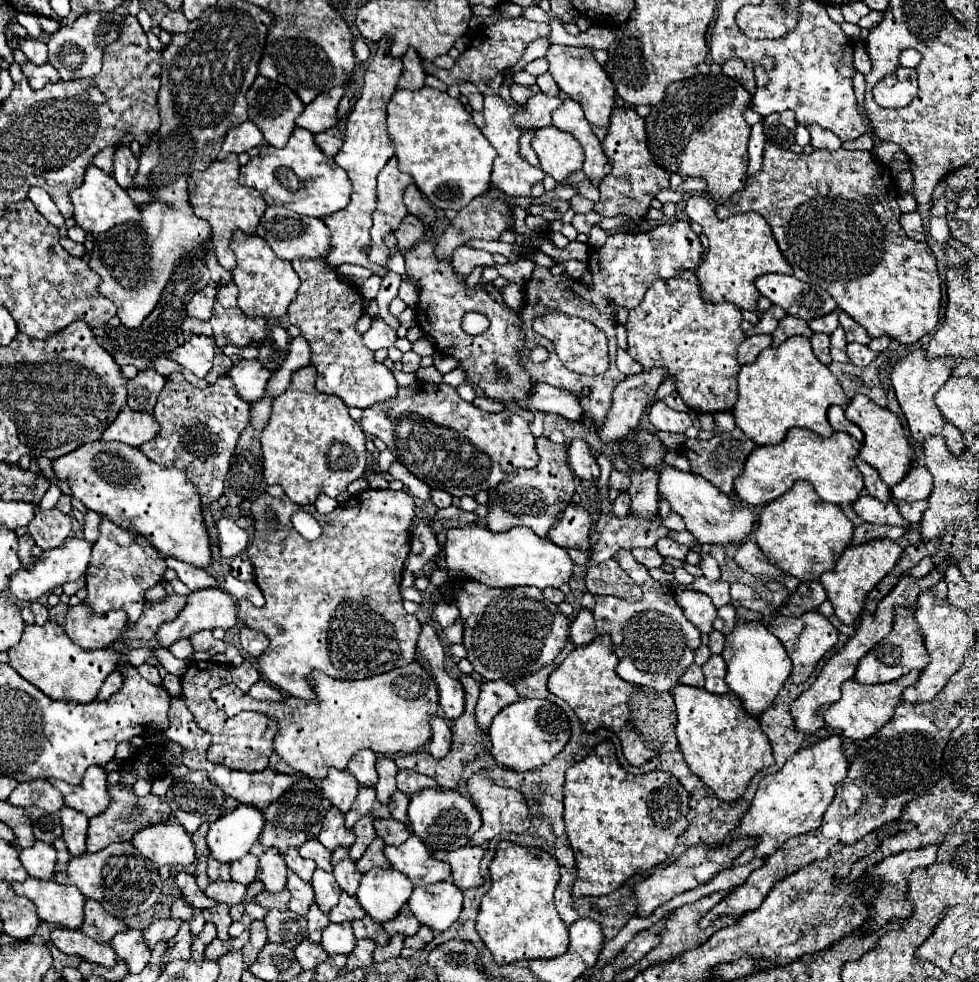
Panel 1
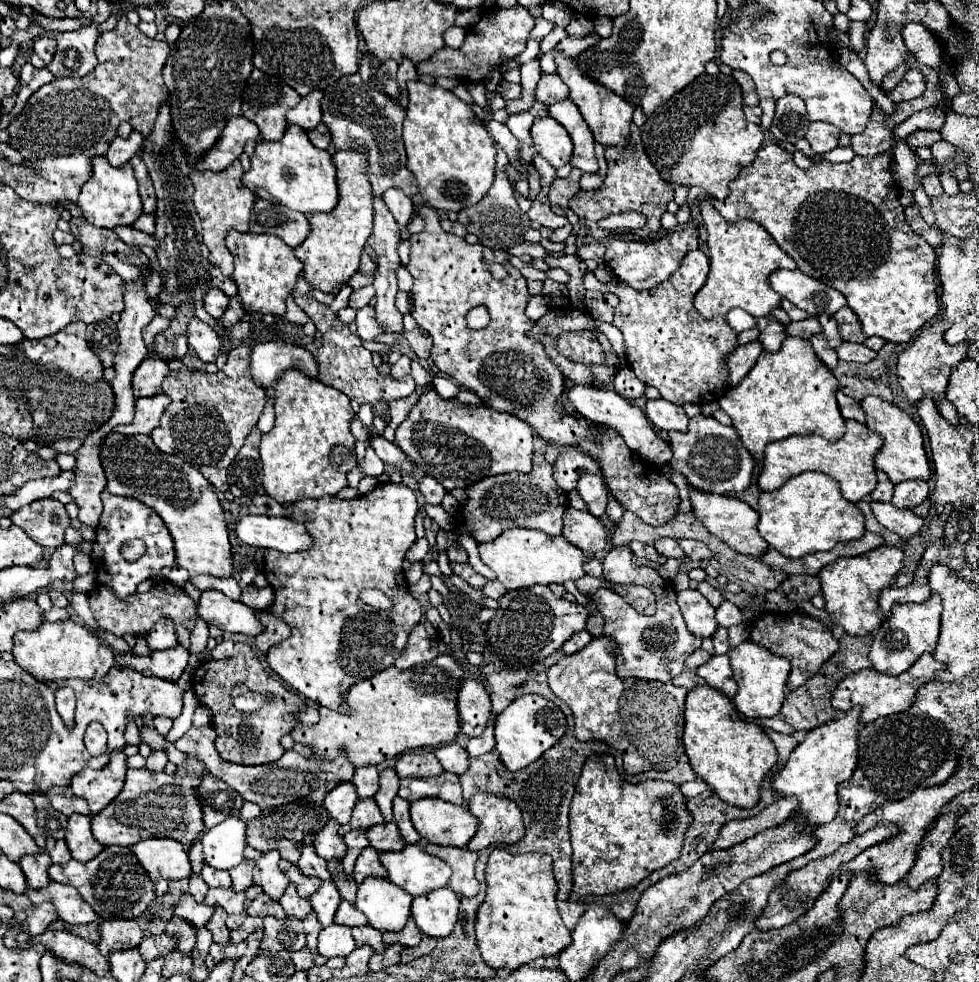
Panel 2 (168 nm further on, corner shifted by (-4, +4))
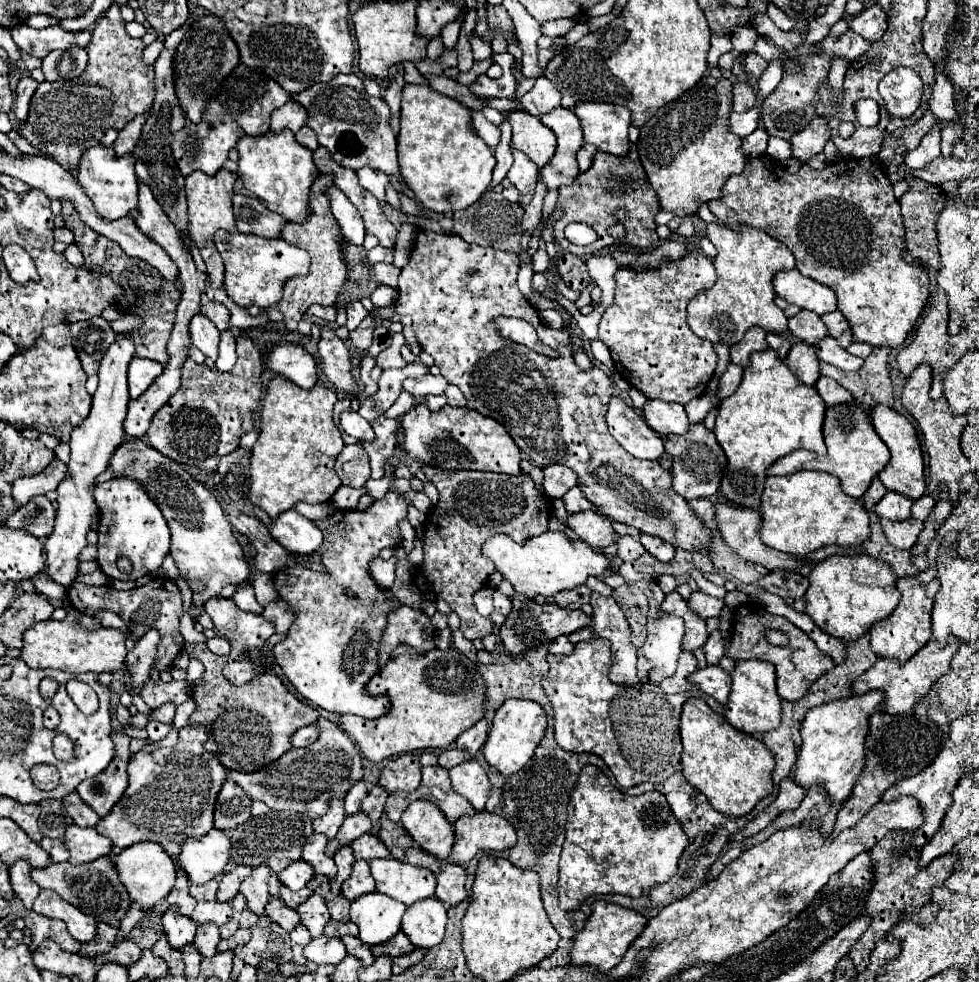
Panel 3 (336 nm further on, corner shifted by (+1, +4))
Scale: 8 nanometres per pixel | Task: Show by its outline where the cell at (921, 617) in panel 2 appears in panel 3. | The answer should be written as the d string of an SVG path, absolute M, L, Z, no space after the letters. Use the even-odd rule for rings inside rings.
M902 577L896 583L902 599L894 613L870 629L870 647L880 659L896 659L900 663L906 663L916 651L920 651L930 639L932 639L932 609L934 597L939 591L940 583L937 578L927 584L918 583L914 577Z

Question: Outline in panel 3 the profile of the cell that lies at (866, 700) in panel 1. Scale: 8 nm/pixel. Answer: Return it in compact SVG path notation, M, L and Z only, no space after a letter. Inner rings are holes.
M930 639L930 643L924 645L904 665L896 663L894 659L878 659L866 673L862 673L850 685L850 691L852 691L852 695L862 695L866 691L880 689L880 691L884 691L884 701L880 705L880 711L886 711L886 713L910 711L918 703L918 699L922 695L926 695L926 691L932 687L932 683L938 681L938 677L942 677L944 673L950 671L950 659L956 651L958 651L958 641L956 639L952 639L952 643L948 643L946 647L940 647L934 639Z

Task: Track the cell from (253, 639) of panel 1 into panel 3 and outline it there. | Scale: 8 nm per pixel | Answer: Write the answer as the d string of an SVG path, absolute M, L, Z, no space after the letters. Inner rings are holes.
M274 599L272 603L268 603L262 611L262 617L276 627L276 633L288 633L288 627L294 621L294 615L286 607L286 603L282 603L280 599Z

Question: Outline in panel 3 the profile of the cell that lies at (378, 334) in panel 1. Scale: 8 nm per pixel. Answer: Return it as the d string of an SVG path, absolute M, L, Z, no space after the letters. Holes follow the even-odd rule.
M350 301L346 313L348 313L348 323L346 323L348 331L354 331L358 327L358 323L368 315L368 311L364 309L364 305L360 301Z

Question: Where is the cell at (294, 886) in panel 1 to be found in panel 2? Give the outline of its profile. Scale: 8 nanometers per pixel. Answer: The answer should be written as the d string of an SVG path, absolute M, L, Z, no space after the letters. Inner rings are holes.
M293 883L285 889L283 897L279 899L279 905L283 907L283 911L285 911L285 915L287 915L287 917L305 919L305 917L311 913L311 903L309 903L307 899L301 899L301 897L297 895L297 891L295 891L295 885L293 885Z

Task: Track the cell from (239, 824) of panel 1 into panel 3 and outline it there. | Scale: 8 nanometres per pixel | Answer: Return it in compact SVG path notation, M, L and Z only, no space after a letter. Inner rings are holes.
M210 829L204 837L184 841L178 867L186 871L190 883L202 885L224 871L230 859L230 847L226 831Z

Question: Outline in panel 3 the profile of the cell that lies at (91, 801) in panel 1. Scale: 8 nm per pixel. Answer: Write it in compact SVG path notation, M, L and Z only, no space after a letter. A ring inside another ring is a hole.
M112 731L112 741L116 747L112 763L98 777L84 779L76 787L76 793L82 797L82 801L86 801L86 805L92 807L100 817L104 817L114 807L128 787L126 765L130 761L130 737L122 731Z

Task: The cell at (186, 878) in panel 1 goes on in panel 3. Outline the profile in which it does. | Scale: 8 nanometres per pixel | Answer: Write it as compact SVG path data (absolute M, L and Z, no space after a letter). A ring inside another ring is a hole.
M176 905L168 907L168 911L162 915L162 923L164 923L164 931L166 931L168 941L170 941L172 947L180 949L180 947L194 941L198 925L192 923L190 917L182 915Z

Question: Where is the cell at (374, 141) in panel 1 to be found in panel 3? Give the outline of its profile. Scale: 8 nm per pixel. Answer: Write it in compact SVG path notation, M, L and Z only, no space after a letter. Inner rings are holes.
M318 175L318 179L312 185L310 191L310 211L312 217L304 223L286 223L286 227L282 229L282 239L288 243L294 243L296 247L304 247L308 251L308 255L312 257L312 265L308 275L298 277L298 279L290 279L284 285L284 295L278 303L278 309L284 313L284 321L288 329L296 329L298 321L302 319L302 311L308 309L314 303L320 305L334 305L336 297L342 291L342 285L346 281L346 261L344 261L344 253L342 253L342 243L344 243L344 235L342 235L342 227L338 225L336 217L330 211L330 199L326 195L326 189L334 187L334 175Z

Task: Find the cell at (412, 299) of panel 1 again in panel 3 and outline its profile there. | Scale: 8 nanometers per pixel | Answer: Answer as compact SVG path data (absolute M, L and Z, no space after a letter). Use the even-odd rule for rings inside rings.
M376 263L372 265L372 275L370 279L376 285L388 285L388 287L398 287L398 275L400 269L394 265L386 265L386 263Z

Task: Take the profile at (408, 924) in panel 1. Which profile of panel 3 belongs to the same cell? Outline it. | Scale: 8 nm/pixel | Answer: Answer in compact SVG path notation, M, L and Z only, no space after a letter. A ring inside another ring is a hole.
M400 931L396 937L392 937L390 941L386 941L386 943L380 943L380 945L374 945L372 947L372 951L374 951L374 955L390 955L390 957L396 957L396 955L406 955L406 953L410 953L414 949L414 945L406 939L406 935L404 935L404 931Z

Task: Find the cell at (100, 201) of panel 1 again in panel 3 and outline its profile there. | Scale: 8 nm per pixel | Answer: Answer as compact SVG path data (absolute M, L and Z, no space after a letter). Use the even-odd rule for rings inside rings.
M96 145L82 153L82 163L76 179L94 203L98 215L102 215L104 219L126 217L138 205L138 179L134 173L134 163L136 159L130 153L124 157L116 157L114 151L106 145Z

